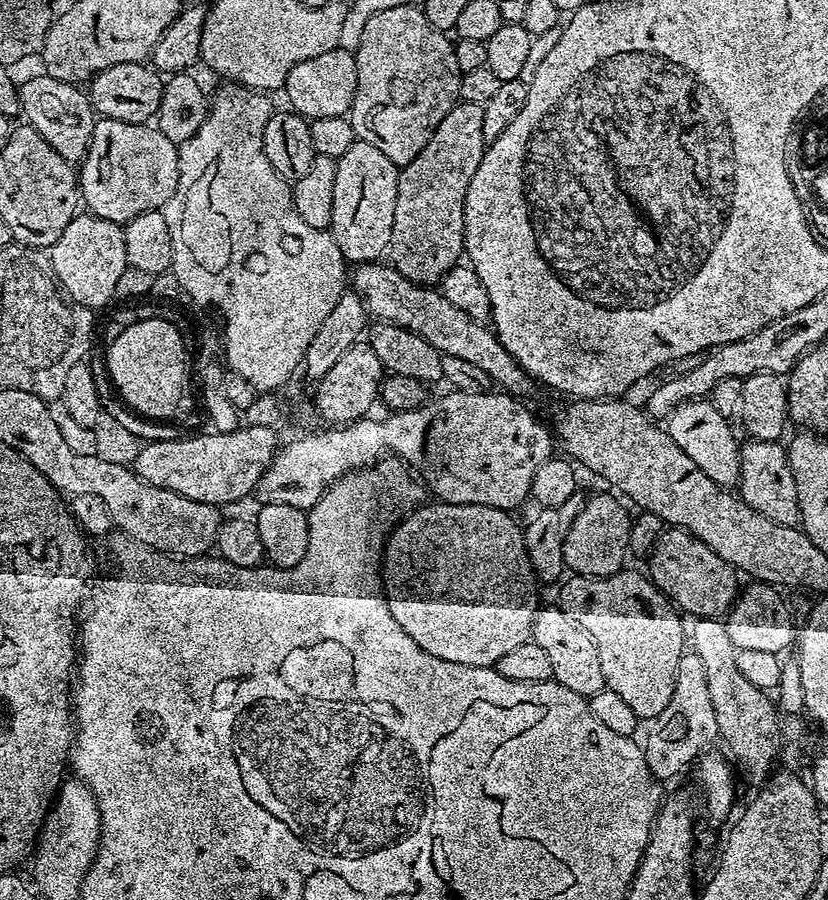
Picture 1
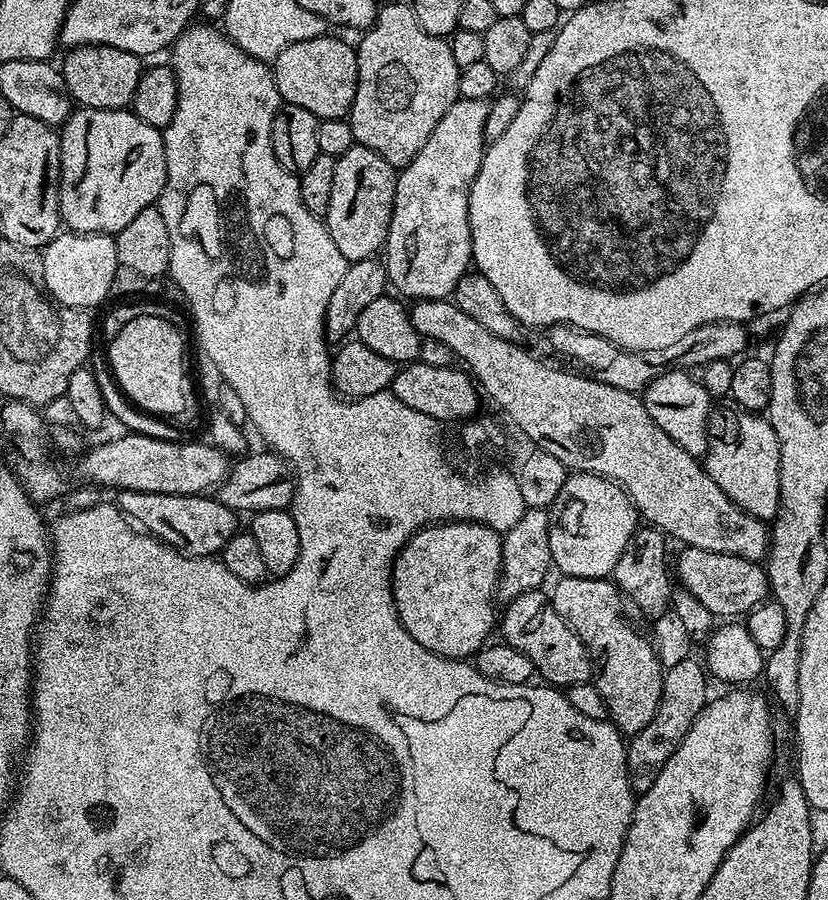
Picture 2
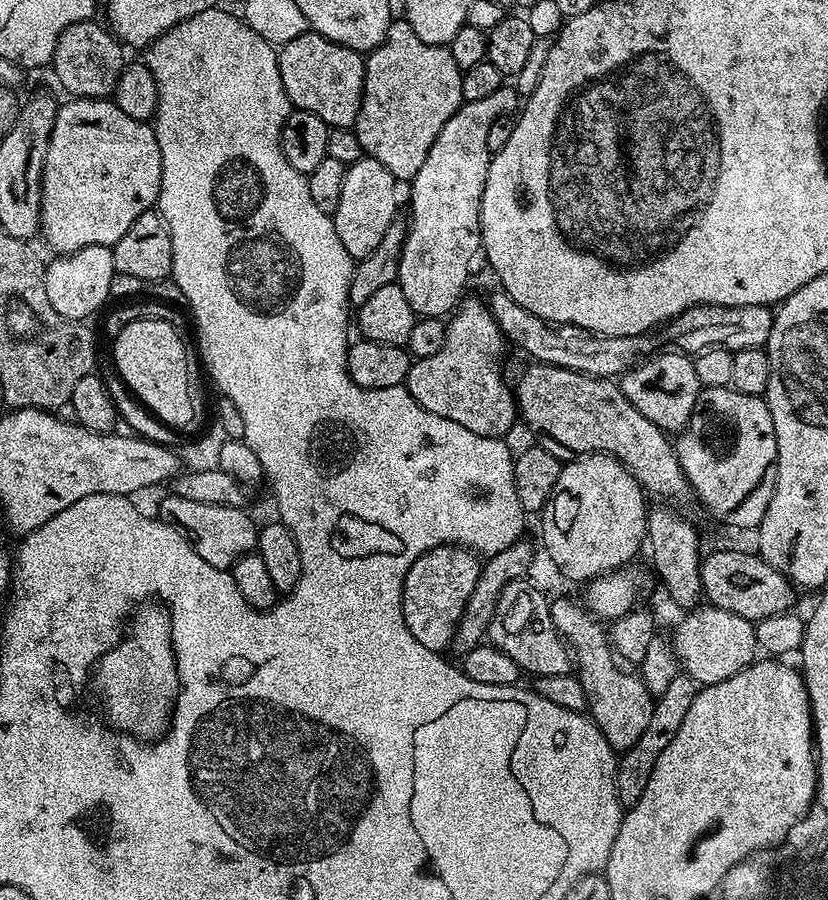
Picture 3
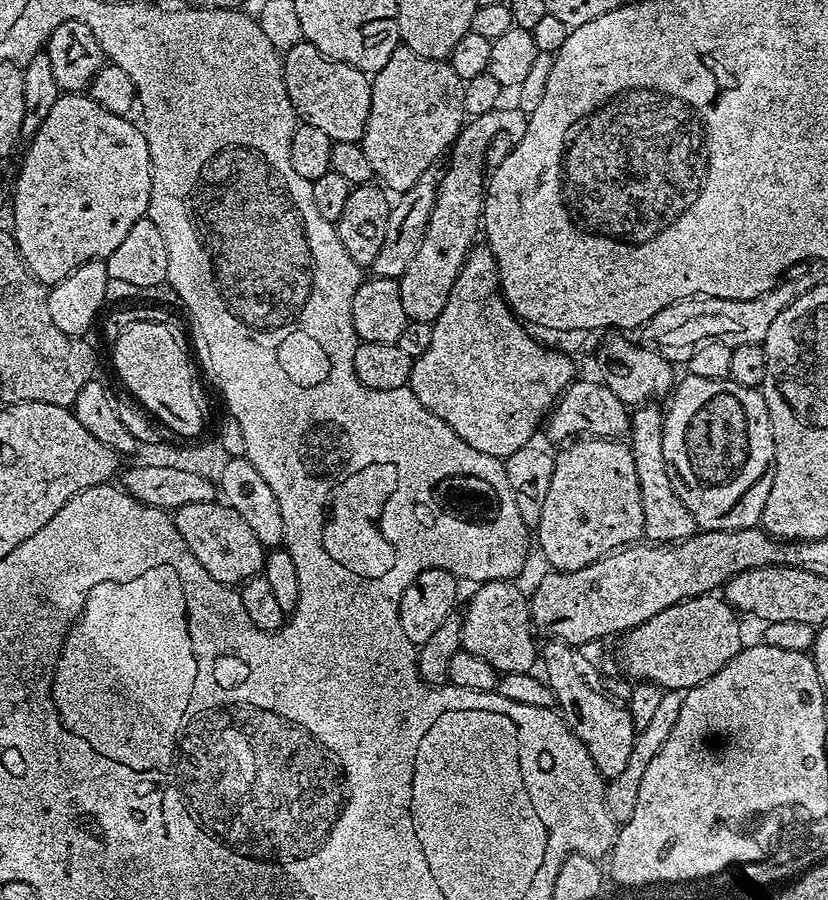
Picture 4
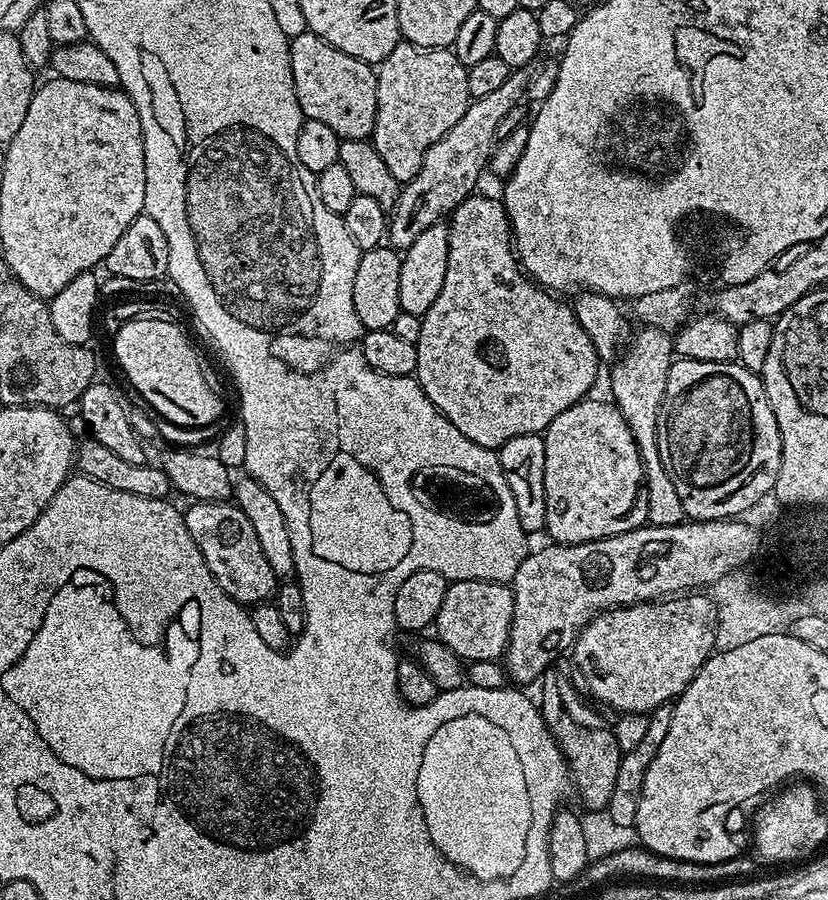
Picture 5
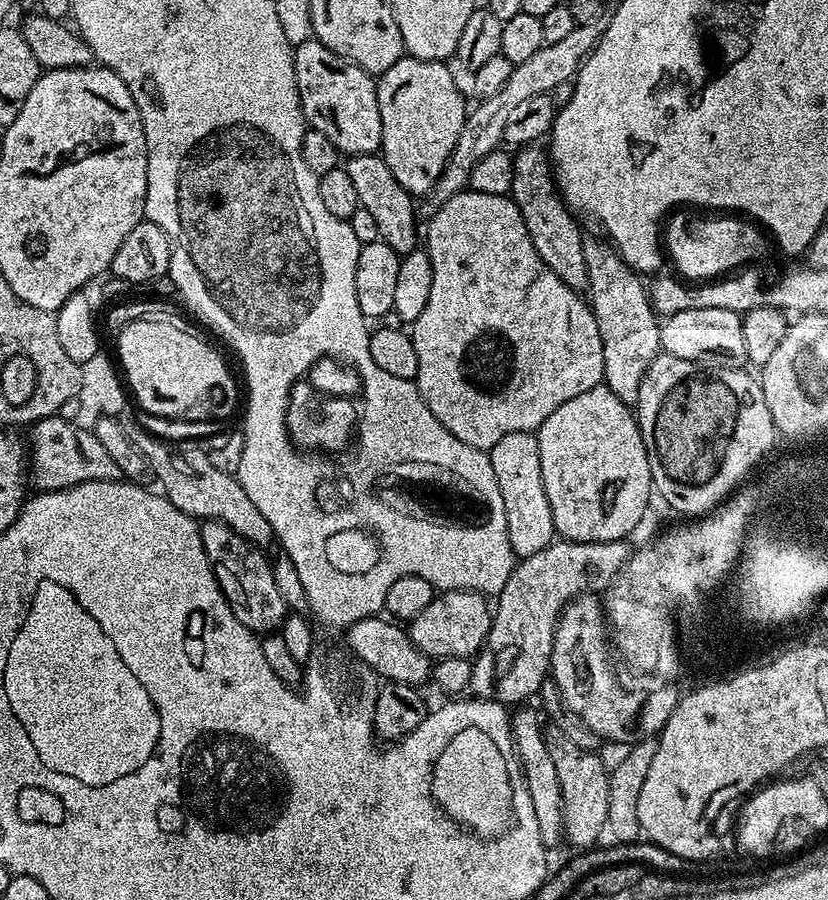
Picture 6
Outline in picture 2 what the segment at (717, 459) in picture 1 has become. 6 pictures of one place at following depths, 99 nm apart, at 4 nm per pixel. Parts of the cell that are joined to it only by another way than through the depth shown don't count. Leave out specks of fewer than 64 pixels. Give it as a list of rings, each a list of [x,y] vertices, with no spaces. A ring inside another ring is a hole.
[[[684,370],[661,371],[642,389],[642,399],[650,418],[666,430],[666,434],[682,450],[697,458],[703,457],[708,448],[708,414],[710,397],[695,375]]]

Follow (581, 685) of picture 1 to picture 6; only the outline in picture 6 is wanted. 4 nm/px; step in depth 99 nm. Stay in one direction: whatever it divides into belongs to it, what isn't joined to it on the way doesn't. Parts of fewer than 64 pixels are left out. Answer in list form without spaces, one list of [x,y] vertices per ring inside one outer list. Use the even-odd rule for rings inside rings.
[[[456,586],[449,592],[437,591],[433,595],[430,606],[422,610],[412,620],[407,621],[406,631],[409,639],[418,650],[422,650],[430,658],[446,656],[475,657],[484,646],[484,640],[492,625],[493,609],[486,601],[485,593],[471,592],[463,586]]]

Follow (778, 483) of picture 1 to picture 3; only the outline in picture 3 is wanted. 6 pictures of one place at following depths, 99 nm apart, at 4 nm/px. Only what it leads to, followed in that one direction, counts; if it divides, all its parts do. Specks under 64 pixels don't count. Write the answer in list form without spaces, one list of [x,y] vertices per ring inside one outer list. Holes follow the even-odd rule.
[[[731,386],[705,387],[694,406],[690,422],[675,437],[674,447],[695,499],[700,499],[708,507],[710,515],[717,516],[732,528],[752,530],[760,525],[762,514],[766,514],[766,506],[770,506],[776,489],[776,435],[767,399],[747,396]]]

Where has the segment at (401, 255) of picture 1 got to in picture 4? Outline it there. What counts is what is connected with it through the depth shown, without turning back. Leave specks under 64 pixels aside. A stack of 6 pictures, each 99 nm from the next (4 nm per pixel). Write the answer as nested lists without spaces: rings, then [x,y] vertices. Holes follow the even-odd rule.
[[[493,106],[467,121],[455,133],[452,157],[444,177],[439,177],[436,186],[434,210],[428,219],[422,242],[410,258],[410,266],[398,277],[402,294],[402,310],[406,310],[409,320],[426,319],[434,321],[446,306],[450,290],[464,265],[464,259],[474,246],[472,239],[482,228],[484,198],[486,195],[486,168],[484,172],[484,151],[492,147],[492,139],[499,128],[505,127],[504,116],[499,107]]]

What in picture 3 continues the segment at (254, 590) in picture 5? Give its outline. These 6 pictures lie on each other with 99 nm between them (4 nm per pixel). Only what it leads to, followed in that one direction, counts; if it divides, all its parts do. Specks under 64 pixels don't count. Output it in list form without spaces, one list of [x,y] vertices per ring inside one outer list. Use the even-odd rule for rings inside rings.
[[[168,494],[160,504],[158,516],[167,524],[173,524],[188,539],[196,552],[202,558],[206,558],[206,562],[210,562],[210,566],[228,570],[238,558],[256,547],[258,524],[255,524],[246,513],[244,508],[210,506],[206,502],[190,502],[190,498]]]

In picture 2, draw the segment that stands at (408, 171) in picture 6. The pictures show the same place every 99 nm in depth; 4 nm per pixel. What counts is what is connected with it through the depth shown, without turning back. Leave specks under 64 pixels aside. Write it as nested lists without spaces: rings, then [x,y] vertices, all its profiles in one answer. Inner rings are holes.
[[[411,3],[388,4],[379,9],[376,21],[363,33],[356,48],[358,62],[358,86],[350,113],[352,133],[356,143],[374,150],[393,168],[399,170],[409,164],[426,146],[426,138],[434,134],[434,126],[442,122],[442,114],[460,99],[458,78],[461,68],[454,62],[451,43],[447,39],[422,30],[418,14],[414,14]]]

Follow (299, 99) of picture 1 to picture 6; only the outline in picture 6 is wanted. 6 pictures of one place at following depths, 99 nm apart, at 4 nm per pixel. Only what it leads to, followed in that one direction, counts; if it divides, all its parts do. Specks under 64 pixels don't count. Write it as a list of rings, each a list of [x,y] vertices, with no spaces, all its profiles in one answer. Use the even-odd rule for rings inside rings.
[[[315,38],[295,45],[292,61],[305,125],[314,130],[322,130],[322,134],[326,134],[326,138],[330,138],[330,142],[334,142],[334,146],[345,157],[357,156],[360,152],[379,153],[382,142],[382,114],[378,114],[378,94],[373,73],[362,70],[354,62],[334,54],[334,50],[330,50]]]

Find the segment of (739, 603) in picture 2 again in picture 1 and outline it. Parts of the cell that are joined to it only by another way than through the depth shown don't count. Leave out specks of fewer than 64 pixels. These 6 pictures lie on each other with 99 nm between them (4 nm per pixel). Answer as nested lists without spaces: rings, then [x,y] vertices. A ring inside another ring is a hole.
[[[665,527],[646,556],[650,577],[656,589],[665,596],[681,613],[690,616],[719,617],[727,613],[738,595],[736,569],[725,560],[718,558],[706,542],[694,538],[681,528]]]

